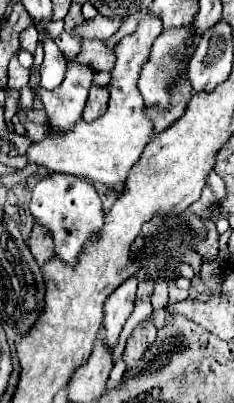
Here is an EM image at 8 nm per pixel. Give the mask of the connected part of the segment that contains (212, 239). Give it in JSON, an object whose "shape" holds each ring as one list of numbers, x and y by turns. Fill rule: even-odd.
{"shape":[[212,222,206,224,208,228,208,236,202,238,198,244,196,244,196,250,200,256,204,256,206,260,214,260,218,256,218,230]]}

